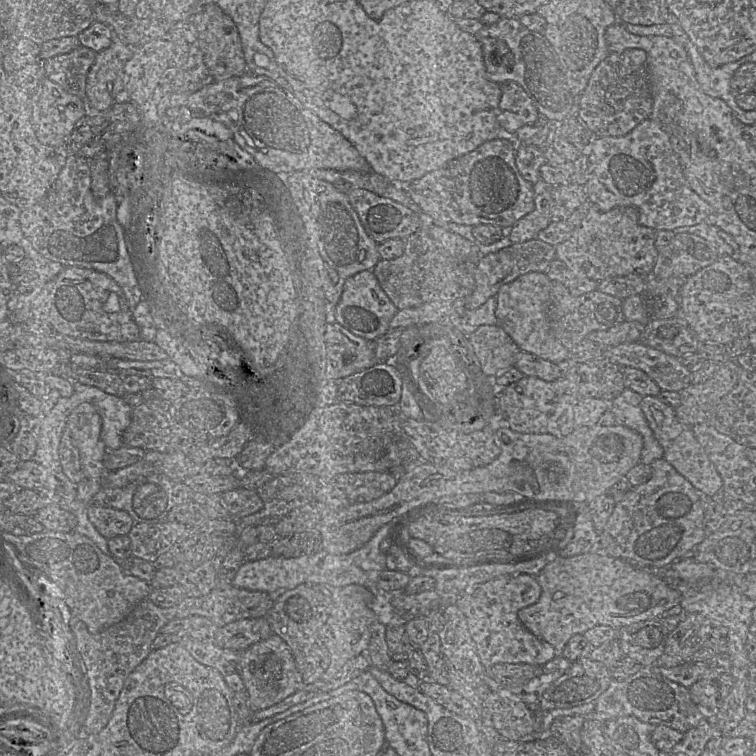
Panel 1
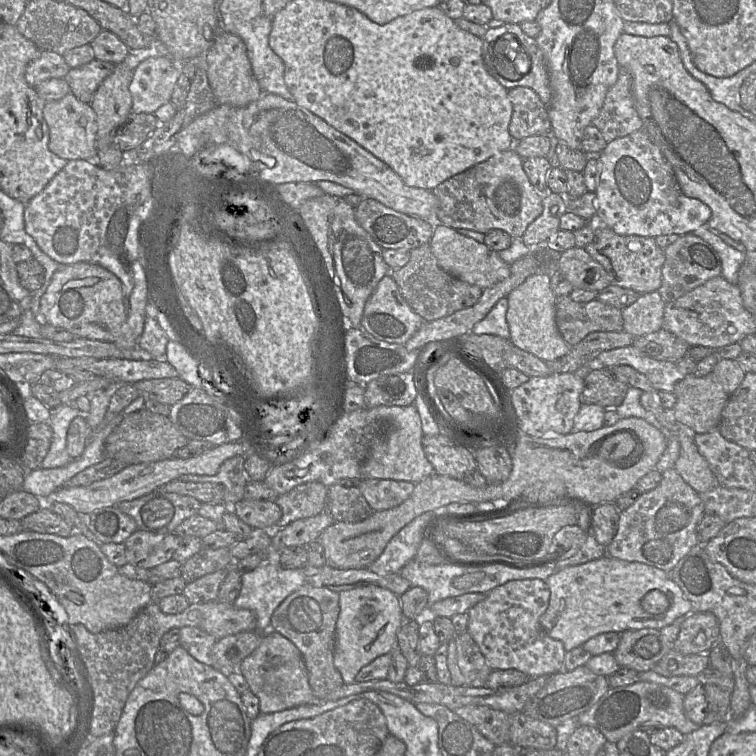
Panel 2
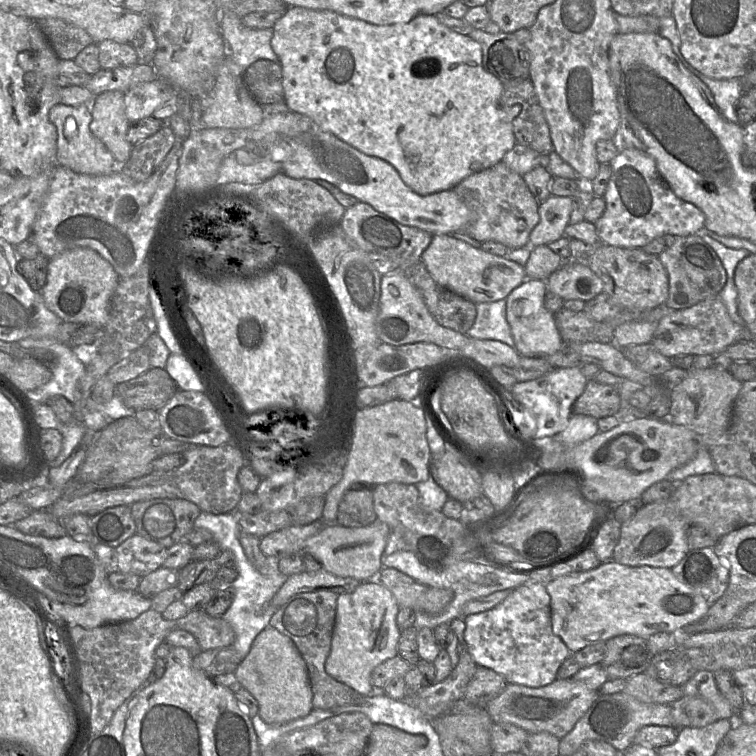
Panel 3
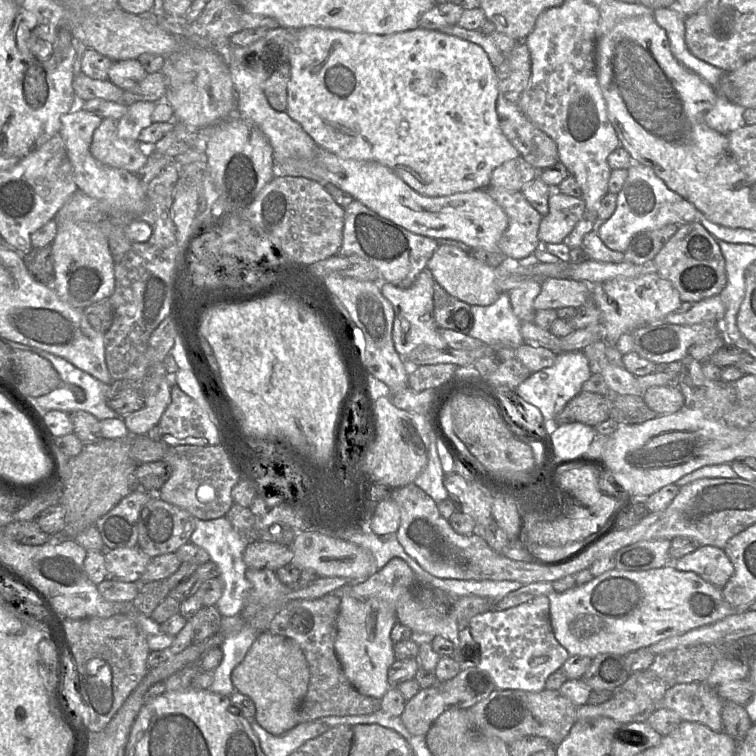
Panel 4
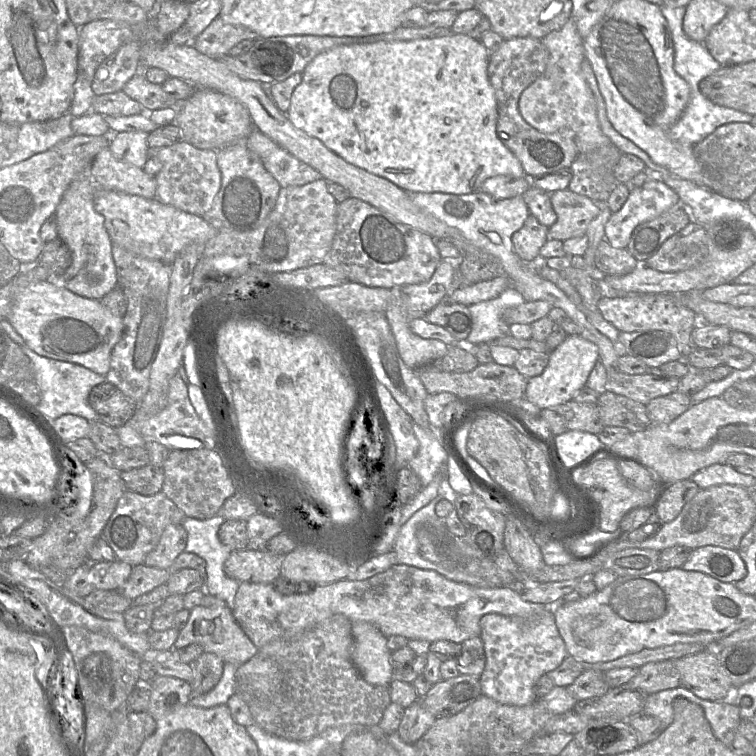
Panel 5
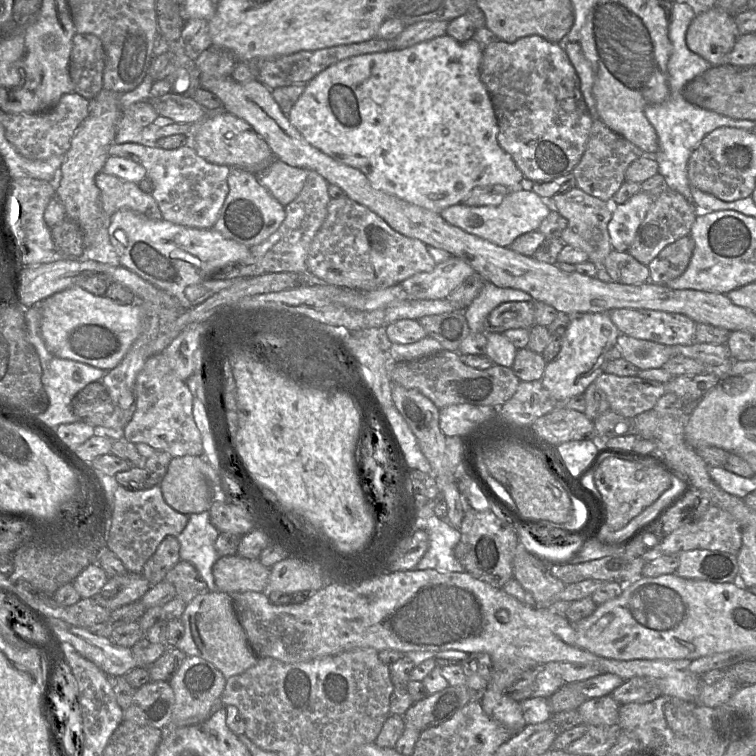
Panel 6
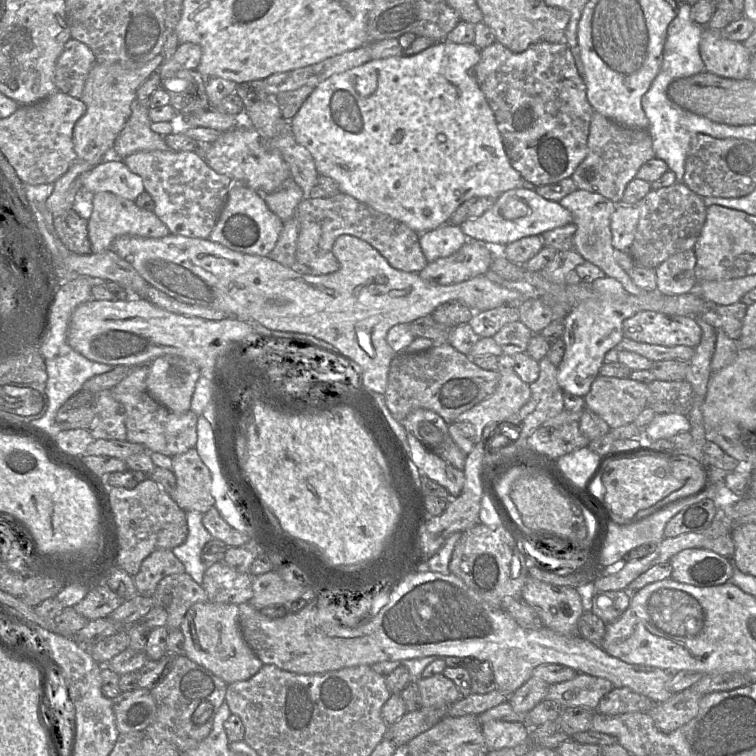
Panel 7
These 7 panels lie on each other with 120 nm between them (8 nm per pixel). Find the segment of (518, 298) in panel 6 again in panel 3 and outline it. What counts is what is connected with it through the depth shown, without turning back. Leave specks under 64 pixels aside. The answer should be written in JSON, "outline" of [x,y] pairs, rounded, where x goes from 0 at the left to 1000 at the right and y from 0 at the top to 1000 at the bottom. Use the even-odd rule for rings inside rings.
{"outline":[[[669,397],[631,401],[630,422],[618,444],[638,450],[657,450],[680,459],[676,435],[669,423]]]}

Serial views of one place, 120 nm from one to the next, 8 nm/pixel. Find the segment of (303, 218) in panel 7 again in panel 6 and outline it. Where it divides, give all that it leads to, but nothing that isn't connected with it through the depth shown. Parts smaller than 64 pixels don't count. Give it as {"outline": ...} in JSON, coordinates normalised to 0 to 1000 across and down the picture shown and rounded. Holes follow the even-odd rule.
{"outline":[[[458,258],[435,267],[433,286],[410,323],[406,340],[407,360],[417,366],[443,378],[484,385],[529,376],[552,361],[571,358],[577,351],[561,320],[525,307],[489,275]]]}

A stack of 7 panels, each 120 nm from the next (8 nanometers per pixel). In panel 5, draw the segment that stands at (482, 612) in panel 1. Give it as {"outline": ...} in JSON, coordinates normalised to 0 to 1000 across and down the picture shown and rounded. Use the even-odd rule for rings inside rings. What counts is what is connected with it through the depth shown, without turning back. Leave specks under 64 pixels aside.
{"outline":[[[730,804],[696,817],[679,817],[656,811],[635,819],[643,877],[635,893],[638,918],[673,933],[696,934],[710,922],[708,905],[714,896],[735,885],[751,868],[735,829]]]}

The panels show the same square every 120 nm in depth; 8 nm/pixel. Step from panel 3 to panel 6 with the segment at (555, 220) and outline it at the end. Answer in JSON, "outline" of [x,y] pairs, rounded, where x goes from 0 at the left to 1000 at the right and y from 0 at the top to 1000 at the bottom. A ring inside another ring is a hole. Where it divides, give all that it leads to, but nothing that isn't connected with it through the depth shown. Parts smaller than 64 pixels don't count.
{"outline":[[[763,247],[733,258],[726,269],[750,291],[750,300],[741,312],[746,324],[772,332],[778,337],[778,345],[799,352],[802,340],[811,331],[803,302],[810,287],[810,270],[776,257]]]}

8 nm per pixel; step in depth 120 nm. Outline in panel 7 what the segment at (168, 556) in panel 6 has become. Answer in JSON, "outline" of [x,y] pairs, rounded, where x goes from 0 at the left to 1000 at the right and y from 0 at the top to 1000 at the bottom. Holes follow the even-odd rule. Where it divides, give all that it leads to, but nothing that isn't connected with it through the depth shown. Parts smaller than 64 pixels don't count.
{"outline":[[[206,728],[189,741],[183,759],[177,763],[181,783],[187,788],[201,790],[217,763],[243,757],[243,747],[228,728]]]}

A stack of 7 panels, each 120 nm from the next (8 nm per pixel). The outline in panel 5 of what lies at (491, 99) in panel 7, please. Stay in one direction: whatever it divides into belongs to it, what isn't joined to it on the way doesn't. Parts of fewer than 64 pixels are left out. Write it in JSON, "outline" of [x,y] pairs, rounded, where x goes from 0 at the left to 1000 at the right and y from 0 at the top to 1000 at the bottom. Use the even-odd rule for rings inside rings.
{"outline":[[[700,48],[667,53],[657,65],[647,71],[646,101],[655,122],[659,147],[657,177],[685,209],[700,235],[710,235],[751,222],[766,205],[757,173],[714,175],[690,156],[685,144],[689,123],[718,99],[725,75],[726,70],[717,53]]]}

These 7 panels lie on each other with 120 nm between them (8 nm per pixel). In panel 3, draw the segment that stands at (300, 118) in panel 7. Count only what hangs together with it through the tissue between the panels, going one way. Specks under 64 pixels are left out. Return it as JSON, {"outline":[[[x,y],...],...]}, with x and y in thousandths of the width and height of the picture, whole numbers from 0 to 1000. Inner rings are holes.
{"outline":[[[388,8],[381,9],[376,20],[365,28],[361,38],[361,48],[358,50],[358,61],[364,71],[366,73],[369,82],[373,89],[373,104],[374,104],[374,116],[376,116],[376,132],[377,138],[380,139],[384,147],[399,151],[407,156],[410,156],[415,163],[418,163],[426,172],[437,175],[454,185],[455,188],[463,190],[464,193],[470,194],[479,202],[504,209],[517,217],[528,229],[530,237],[534,242],[550,254],[554,258],[566,258],[587,251],[599,250],[606,242],[608,242],[612,237],[622,233],[626,229],[634,228],[636,225],[648,222],[657,217],[659,214],[664,213],[667,205],[676,198],[681,190],[683,184],[677,171],[677,159],[681,156],[688,146],[688,139],[680,139],[676,142],[675,146],[667,144],[663,138],[663,127],[665,124],[667,115],[664,110],[657,104],[653,99],[643,94],[638,86],[638,63],[636,60],[626,53],[620,46],[612,46],[598,41],[593,36],[587,34],[581,29],[577,20],[553,20],[541,29],[537,30],[525,30],[519,33],[497,33],[484,29],[478,25],[456,21],[437,13],[413,13],[401,9]]]}

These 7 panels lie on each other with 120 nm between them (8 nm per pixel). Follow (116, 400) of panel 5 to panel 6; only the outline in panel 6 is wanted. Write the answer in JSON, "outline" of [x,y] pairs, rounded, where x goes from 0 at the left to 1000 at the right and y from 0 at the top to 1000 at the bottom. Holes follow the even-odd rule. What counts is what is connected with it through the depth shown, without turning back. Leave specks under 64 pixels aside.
{"outline":[[[134,504],[118,507],[97,526],[95,545],[107,556],[118,560],[134,571],[134,557],[138,549],[151,542],[144,521]]]}

